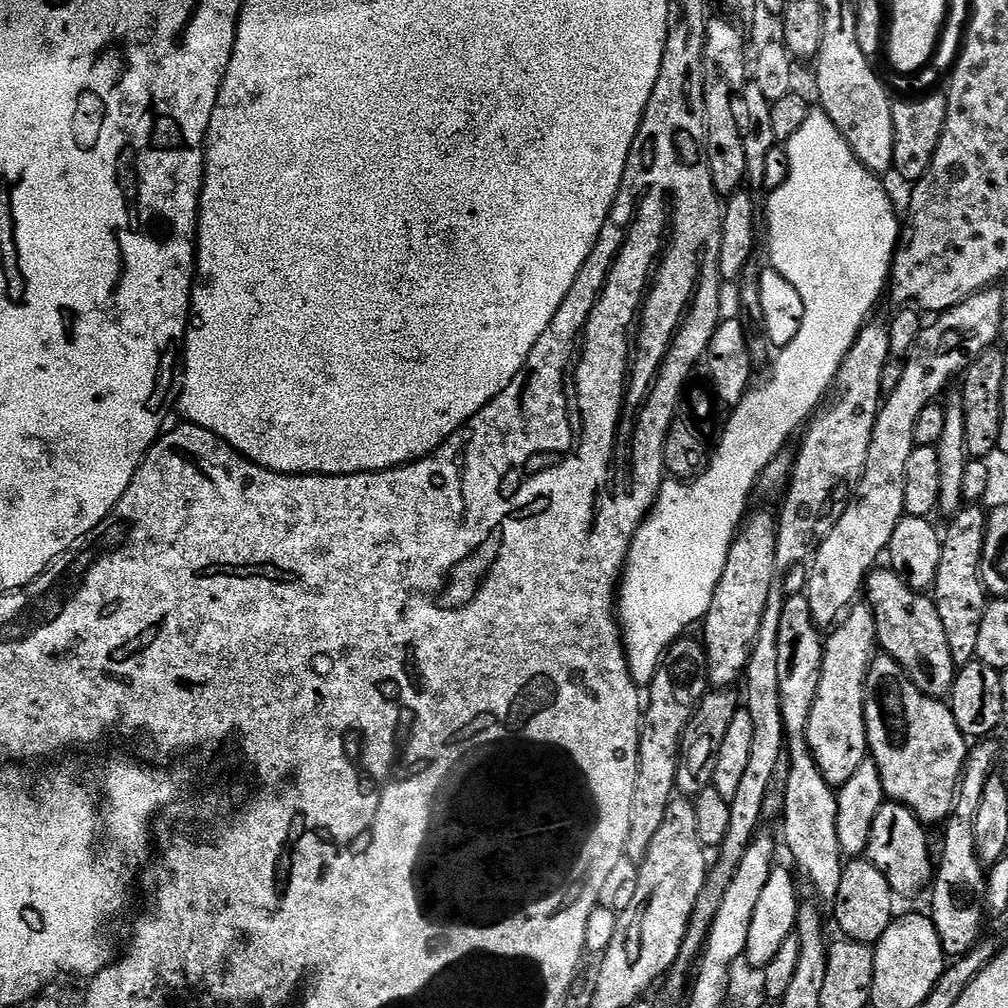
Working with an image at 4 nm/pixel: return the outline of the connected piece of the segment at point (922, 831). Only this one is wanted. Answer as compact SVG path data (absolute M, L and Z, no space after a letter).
M885 802L874 816L866 858L882 870L882 878L890 882L897 897L918 895L933 879L934 848L928 845L928 832L926 825L912 811L895 802Z

